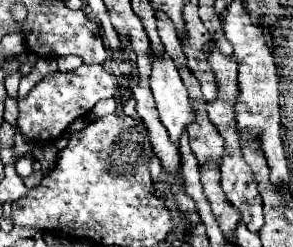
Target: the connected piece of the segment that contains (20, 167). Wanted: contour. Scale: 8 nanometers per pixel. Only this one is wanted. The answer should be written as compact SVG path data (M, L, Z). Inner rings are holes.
M24 155L24 157L20 157L18 159L18 163L16 163L16 171L18 171L18 175L20 177L28 177L30 173L32 173L32 165L34 165L34 155Z

